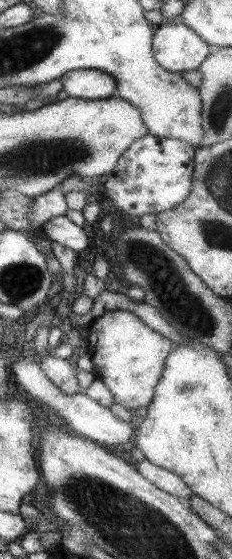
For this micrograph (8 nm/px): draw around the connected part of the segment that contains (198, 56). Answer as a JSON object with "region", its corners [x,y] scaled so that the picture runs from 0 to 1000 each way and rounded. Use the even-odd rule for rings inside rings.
{"region":[[[733,39],[698,43],[655,61],[651,93],[698,123],[780,131],[858,123],[901,82],[789,41]]]}

